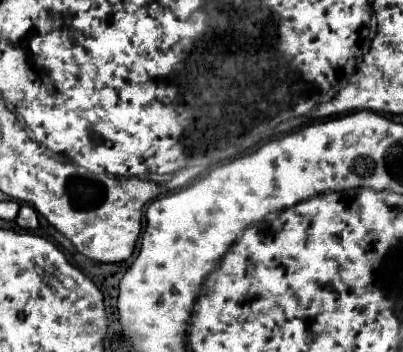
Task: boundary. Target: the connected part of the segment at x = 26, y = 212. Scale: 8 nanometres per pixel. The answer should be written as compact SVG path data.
M22 204L20 212L16 216L16 224L20 228L24 228L24 230L36 230L38 228L38 214L36 214L36 210L32 206L28 206L28 204Z

